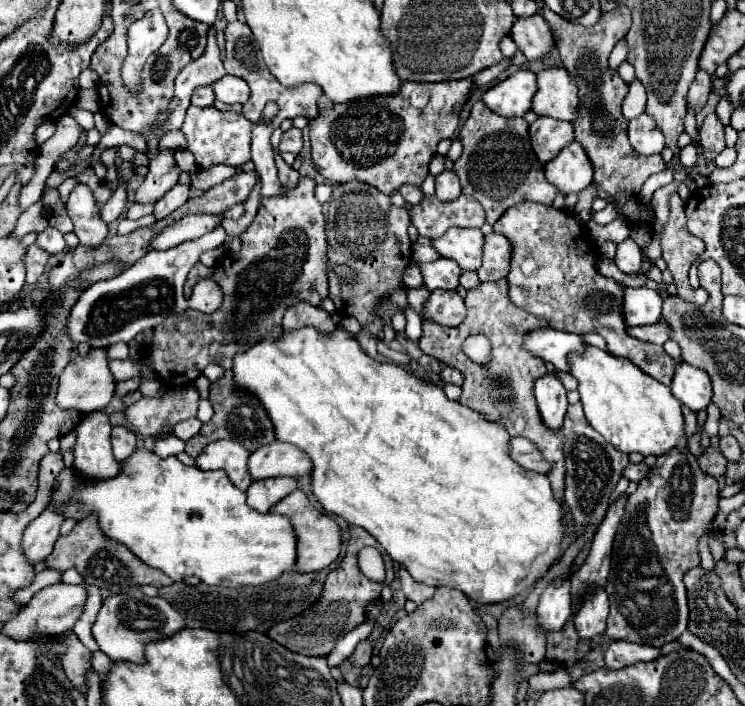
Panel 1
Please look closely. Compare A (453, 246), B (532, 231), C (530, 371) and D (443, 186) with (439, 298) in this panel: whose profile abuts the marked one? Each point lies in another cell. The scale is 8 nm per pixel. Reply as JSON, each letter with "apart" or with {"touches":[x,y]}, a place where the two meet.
{"A":"apart","B":"apart","C":{"touches":[450,326]},"D":"apart"}

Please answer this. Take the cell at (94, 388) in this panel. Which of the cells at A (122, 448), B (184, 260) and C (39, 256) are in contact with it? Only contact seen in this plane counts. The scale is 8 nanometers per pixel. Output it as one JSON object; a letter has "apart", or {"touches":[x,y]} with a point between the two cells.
{"A":"apart","B":{"touches":[98,347]},"C":"apart"}

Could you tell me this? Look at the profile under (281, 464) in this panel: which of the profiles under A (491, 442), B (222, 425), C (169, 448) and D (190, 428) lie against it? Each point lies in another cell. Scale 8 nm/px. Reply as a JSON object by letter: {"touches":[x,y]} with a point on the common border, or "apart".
{"A":{"touches":[301,450]},"B":{"touches":[262,446]},"C":"apart","D":"apart"}

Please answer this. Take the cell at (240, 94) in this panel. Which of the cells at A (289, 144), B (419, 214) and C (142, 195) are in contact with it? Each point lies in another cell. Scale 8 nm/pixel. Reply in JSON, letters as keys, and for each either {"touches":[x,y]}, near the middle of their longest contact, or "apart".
{"A":"apart","B":"apart","C":"apart"}

